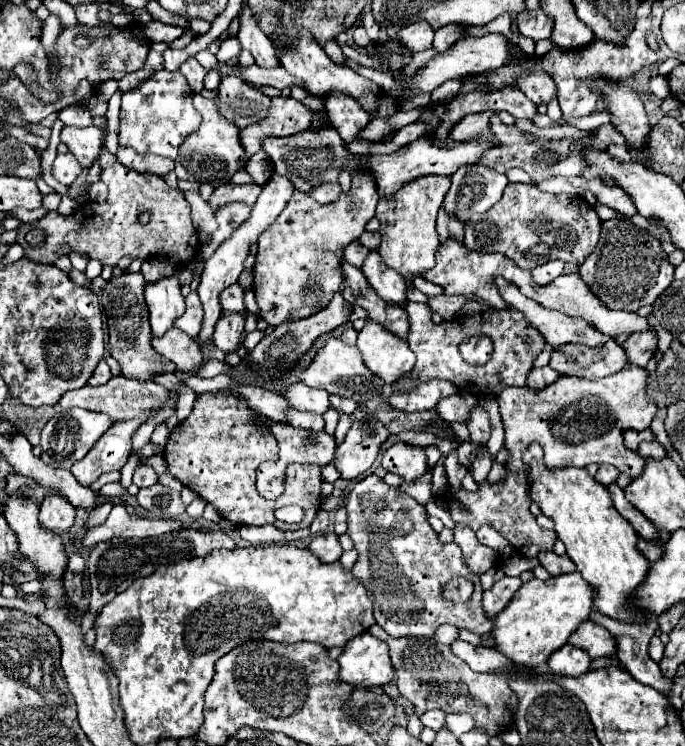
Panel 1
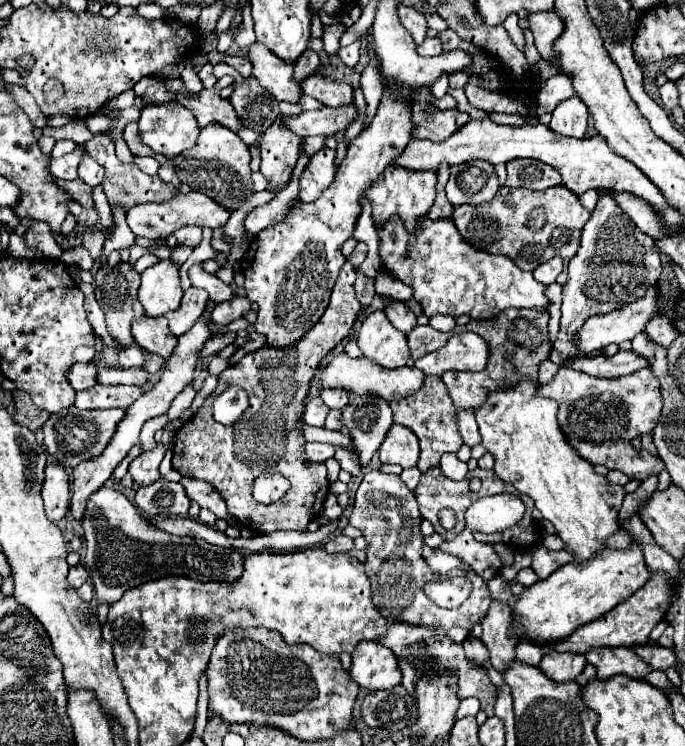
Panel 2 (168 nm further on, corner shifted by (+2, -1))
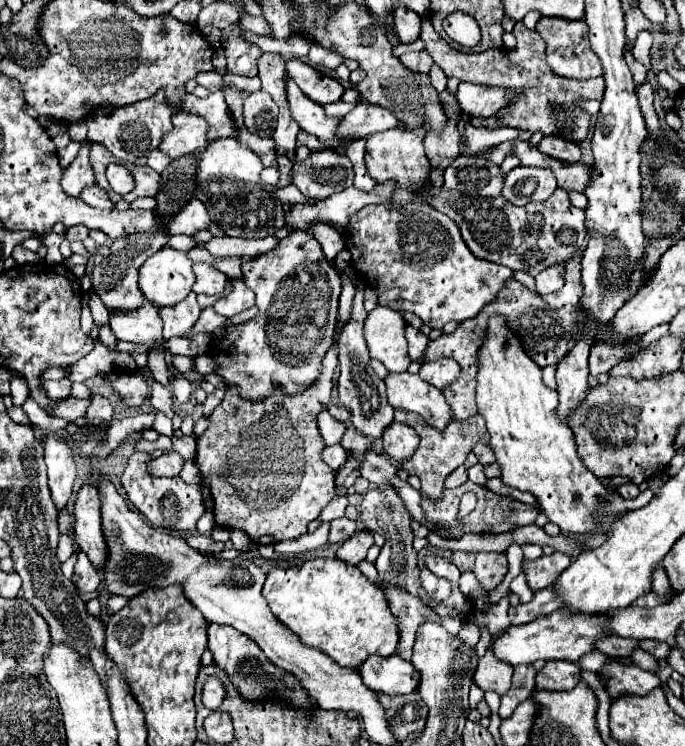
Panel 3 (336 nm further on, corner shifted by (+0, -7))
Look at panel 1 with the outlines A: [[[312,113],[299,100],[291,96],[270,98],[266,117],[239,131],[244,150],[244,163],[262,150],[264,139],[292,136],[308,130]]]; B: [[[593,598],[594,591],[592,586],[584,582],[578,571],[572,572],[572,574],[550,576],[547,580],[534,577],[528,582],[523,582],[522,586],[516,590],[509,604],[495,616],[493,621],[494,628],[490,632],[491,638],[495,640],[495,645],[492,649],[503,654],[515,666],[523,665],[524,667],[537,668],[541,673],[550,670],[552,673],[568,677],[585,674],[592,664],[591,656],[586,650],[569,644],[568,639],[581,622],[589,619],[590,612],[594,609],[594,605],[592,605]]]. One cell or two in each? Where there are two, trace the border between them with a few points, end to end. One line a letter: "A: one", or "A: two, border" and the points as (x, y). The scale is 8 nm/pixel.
A: one
B: two, border (568, 643), (559, 647), (547, 659), (549, 669)

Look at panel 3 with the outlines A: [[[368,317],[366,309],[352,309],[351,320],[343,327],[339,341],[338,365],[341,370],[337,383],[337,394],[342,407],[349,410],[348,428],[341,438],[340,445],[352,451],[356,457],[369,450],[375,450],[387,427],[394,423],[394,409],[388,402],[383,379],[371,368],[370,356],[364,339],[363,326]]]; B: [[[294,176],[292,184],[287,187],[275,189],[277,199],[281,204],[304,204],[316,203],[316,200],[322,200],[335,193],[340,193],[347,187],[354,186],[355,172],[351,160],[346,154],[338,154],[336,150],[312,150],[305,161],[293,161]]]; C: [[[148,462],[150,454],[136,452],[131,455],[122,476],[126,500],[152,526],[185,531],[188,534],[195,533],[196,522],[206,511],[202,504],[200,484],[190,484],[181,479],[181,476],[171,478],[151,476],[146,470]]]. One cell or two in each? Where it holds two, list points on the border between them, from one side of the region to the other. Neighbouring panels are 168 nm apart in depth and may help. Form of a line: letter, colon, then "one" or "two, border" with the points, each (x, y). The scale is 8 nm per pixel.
A: two, border (348, 425), (351, 425), (358, 432), (376, 443)
B: two, border (292, 184), (307, 199), (315, 200)
C: one

